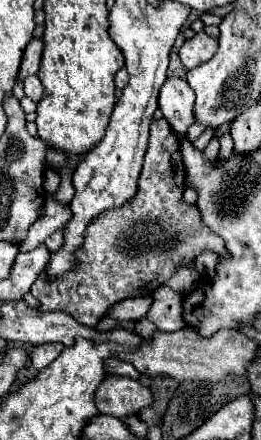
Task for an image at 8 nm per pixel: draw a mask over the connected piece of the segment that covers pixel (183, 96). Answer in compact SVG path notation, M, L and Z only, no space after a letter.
M169 77L159 93L159 109L171 127L185 137L193 121L193 101L195 93L181 77Z

